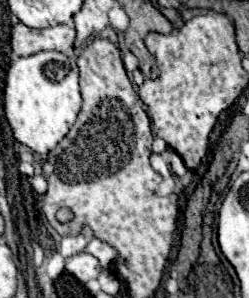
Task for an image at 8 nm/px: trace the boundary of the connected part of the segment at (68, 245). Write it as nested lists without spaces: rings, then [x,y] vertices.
[[[70,235],[70,237],[62,237],[62,243],[60,243],[60,253],[64,257],[72,257],[76,253],[82,253],[84,251],[84,239],[78,237],[78,235]]]

